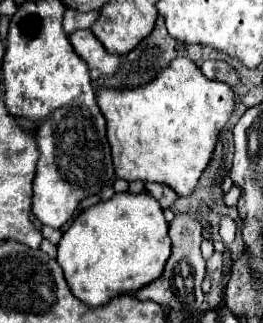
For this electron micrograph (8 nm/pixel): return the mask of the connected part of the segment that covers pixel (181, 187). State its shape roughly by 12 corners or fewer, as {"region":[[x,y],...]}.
{"region":[[176,57],[98,91],[114,171],[192,195],[234,113],[230,85]]}

